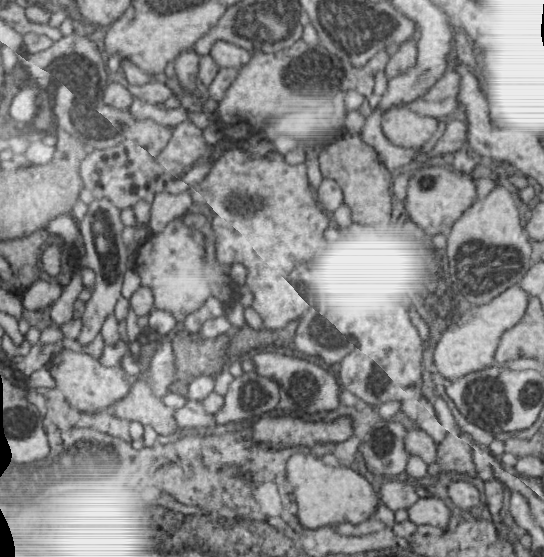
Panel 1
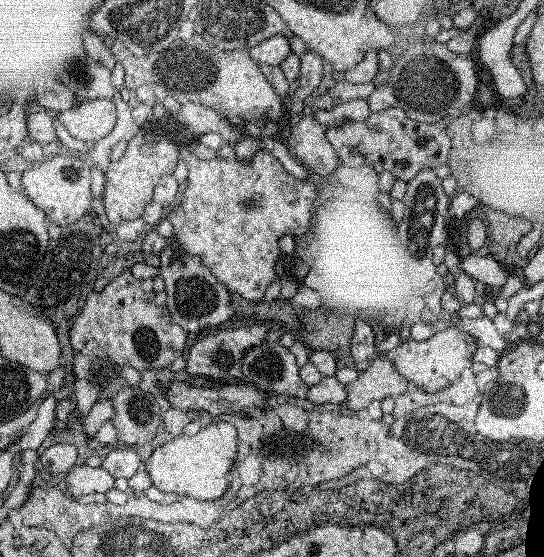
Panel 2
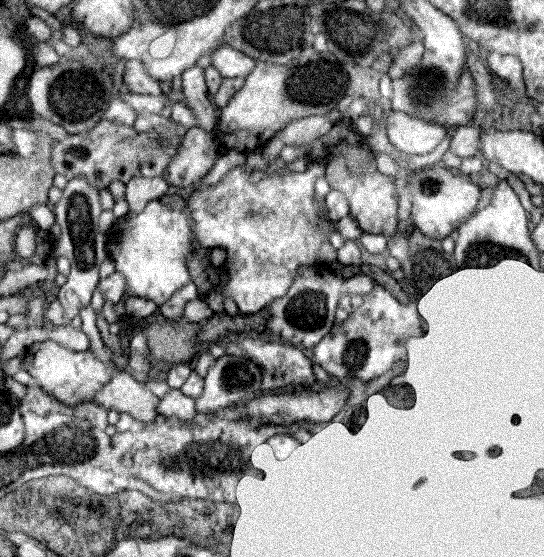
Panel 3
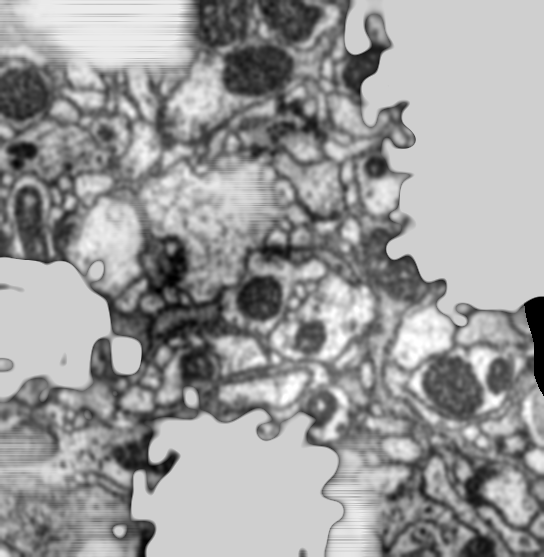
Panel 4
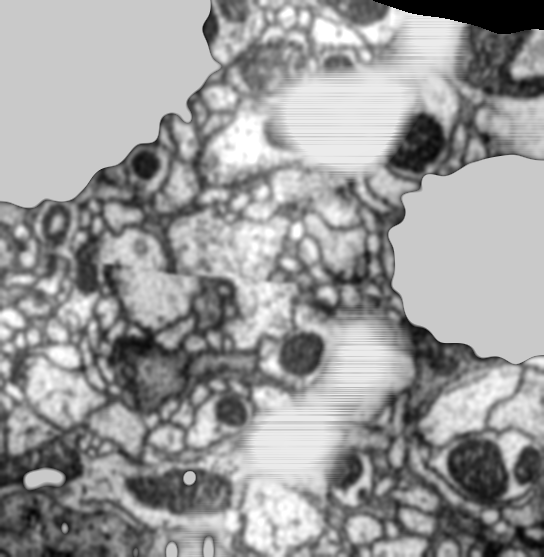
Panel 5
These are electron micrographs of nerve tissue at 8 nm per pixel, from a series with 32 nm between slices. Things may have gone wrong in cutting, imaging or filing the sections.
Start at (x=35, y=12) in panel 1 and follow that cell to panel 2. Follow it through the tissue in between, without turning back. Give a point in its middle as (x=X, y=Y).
(x=464, y=19)

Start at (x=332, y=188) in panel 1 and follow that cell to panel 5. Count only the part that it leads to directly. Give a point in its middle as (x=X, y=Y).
(x=309, y=253)

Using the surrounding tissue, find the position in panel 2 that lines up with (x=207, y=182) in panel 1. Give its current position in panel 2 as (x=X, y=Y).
(x=287, y=179)

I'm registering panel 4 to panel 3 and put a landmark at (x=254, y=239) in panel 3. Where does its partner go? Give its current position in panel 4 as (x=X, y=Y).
(x=205, y=229)

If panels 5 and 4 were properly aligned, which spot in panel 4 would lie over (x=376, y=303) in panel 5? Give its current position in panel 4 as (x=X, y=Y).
(x=326, y=238)

